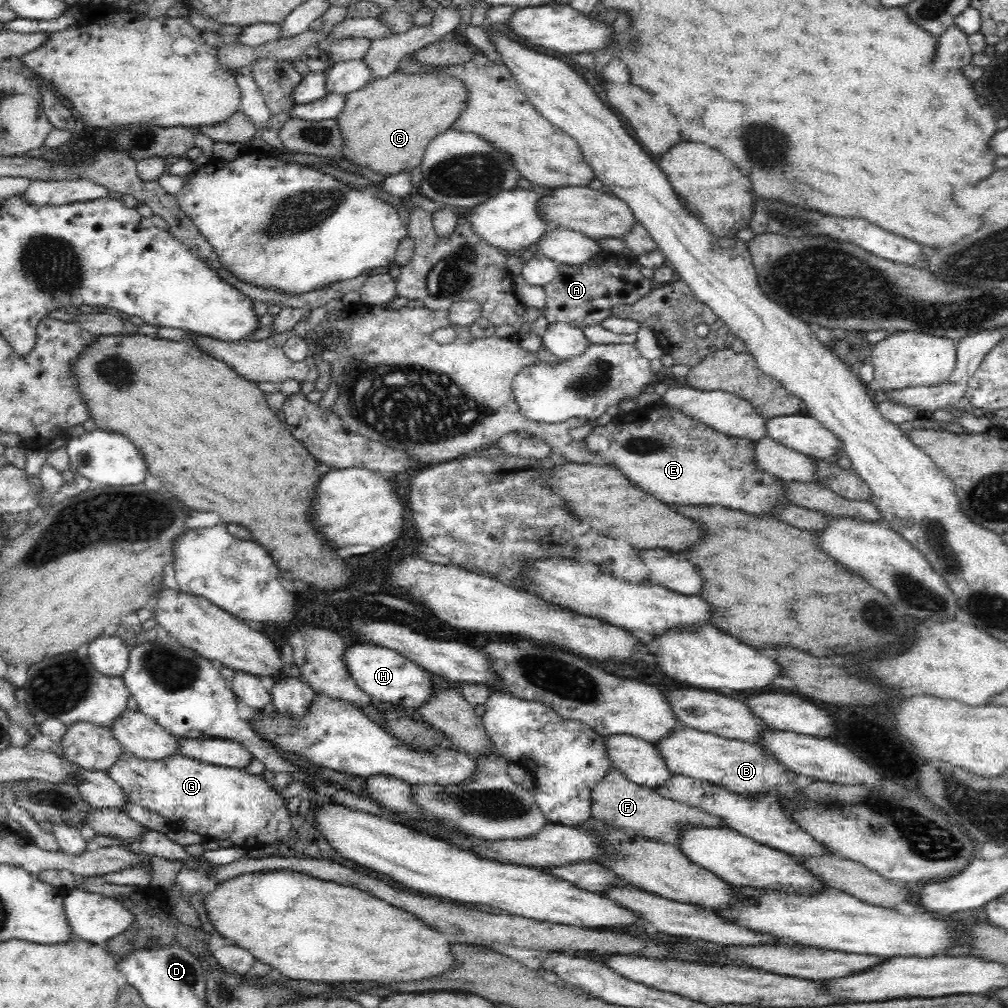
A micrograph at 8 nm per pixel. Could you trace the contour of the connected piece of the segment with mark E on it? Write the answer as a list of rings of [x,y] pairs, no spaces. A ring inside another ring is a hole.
[[[662,401],[614,415],[605,426],[594,427],[582,441],[597,463],[620,469],[630,483],[666,505],[718,505],[750,515],[771,515],[770,510],[776,504],[785,502],[781,479],[762,471],[754,463],[754,443],[751,440],[726,436]]]

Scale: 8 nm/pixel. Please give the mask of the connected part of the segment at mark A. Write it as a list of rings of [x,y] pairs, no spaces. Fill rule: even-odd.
[[[604,251],[582,264],[557,265],[556,278],[543,286],[546,293],[545,317],[547,322],[570,323],[578,328],[599,324],[610,317],[610,308],[618,304],[634,304],[653,288],[651,279],[645,278],[634,258],[625,258]]]

